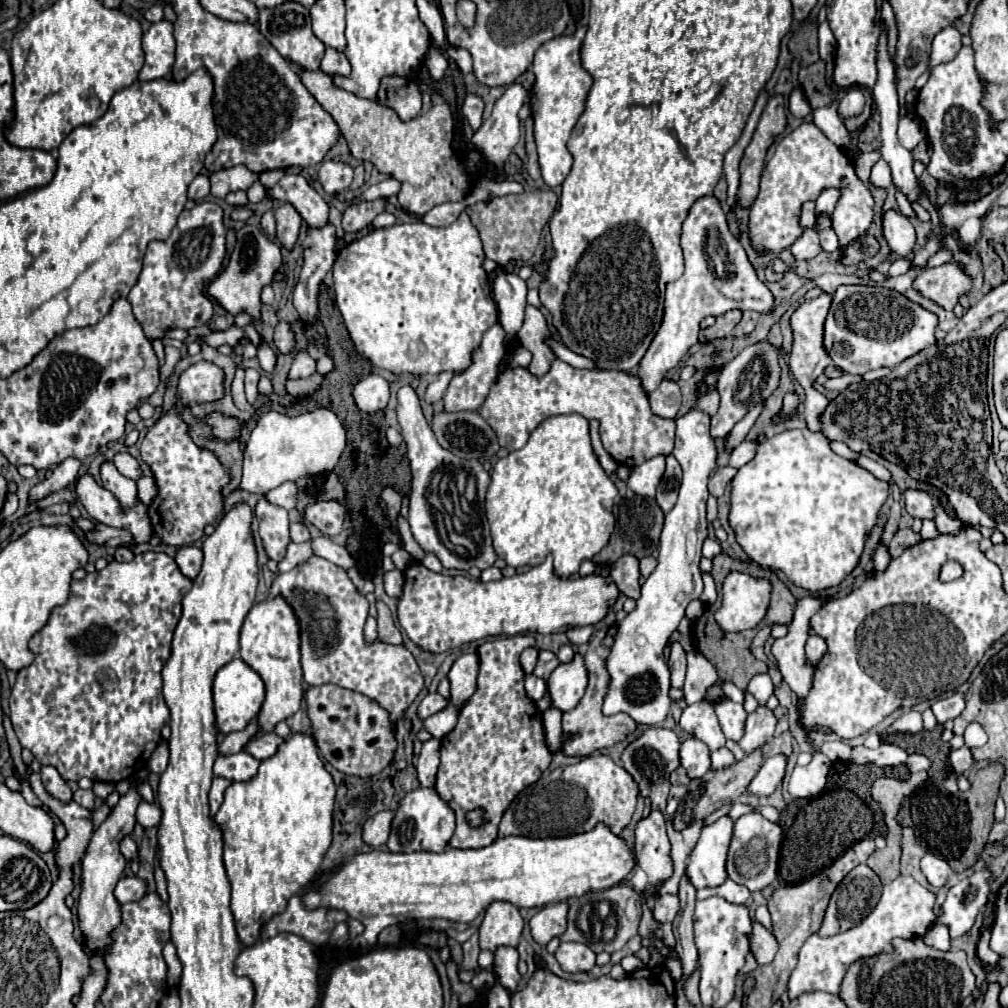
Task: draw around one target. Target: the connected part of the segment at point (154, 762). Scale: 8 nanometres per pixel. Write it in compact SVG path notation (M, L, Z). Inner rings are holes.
M161 742L157 746L157 750L153 752L151 760L149 760L149 770L155 774L163 774L163 770L167 768L169 762L169 748L167 742Z

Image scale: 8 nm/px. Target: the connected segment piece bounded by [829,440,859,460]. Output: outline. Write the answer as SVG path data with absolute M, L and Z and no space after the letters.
M829 440L829 446L831 446L831 450L833 450L835 454L839 454L839 456L843 456L843 458L847 458L847 460L857 460L857 456L859 456L859 454L855 454L855 452L851 452L843 442Z

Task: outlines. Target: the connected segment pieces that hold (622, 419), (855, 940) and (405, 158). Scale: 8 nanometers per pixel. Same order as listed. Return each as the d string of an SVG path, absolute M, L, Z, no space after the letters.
M553 360L549 372L537 378L527 368L505 366L499 370L485 402L477 410L495 430L499 444L509 452L523 448L531 432L543 420L573 412L599 422L603 448L617 464L633 468L653 456L667 456L674 448L675 420L655 416L649 408L647 394L641 390L639 378L617 370L579 370L561 360Z
M899 876L891 884L885 884L879 904L859 926L847 932L839 932L829 938L821 938L817 934L809 936L809 940L799 950L799 962L787 984L789 998L793 1000L811 990L837 994L847 968L855 960L865 958L865 956L875 956L881 952L889 952L893 938L909 940L909 938L923 936L935 922L933 904L935 904L935 896L929 890L925 890L921 884L917 884L911 876Z
M297 70L307 90L317 98L317 102L333 116L341 134L345 136L353 158L371 162L381 174L389 174L391 178L401 182L401 190L397 194L403 210L415 216L423 216L437 204L459 202L469 192L469 176L465 174L463 162L455 156L451 148L453 120L447 104L435 104L427 114L417 116L409 122L401 122L399 116L371 100L357 98L351 92L337 88L331 76L307 70Z

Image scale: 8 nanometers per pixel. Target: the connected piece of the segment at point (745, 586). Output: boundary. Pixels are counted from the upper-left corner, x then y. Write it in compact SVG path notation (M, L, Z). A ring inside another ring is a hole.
M731 572L723 582L723 602L715 620L725 632L743 632L755 628L769 604L771 584L743 572Z

